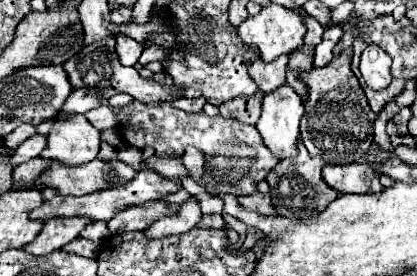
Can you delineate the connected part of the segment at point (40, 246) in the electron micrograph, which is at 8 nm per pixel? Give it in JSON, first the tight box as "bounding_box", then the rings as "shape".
{"bounding_box":[23,217,91,255],"shape":[[[85,217],[49,219],[49,221],[45,221],[43,231],[35,237],[35,241],[25,245],[23,249],[31,255],[49,255],[51,251],[57,251],[63,245],[67,245],[69,241],[73,241],[75,237],[79,237],[79,233],[87,225],[91,225],[91,223],[85,221]]]}

